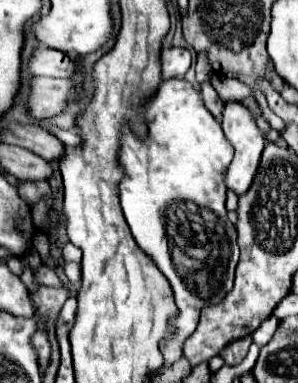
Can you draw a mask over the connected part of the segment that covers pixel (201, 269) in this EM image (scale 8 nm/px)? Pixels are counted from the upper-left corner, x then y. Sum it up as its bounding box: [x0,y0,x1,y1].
[121,79,239,365]

